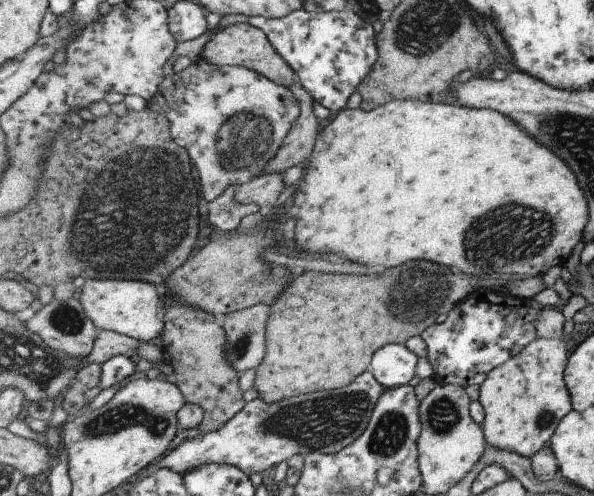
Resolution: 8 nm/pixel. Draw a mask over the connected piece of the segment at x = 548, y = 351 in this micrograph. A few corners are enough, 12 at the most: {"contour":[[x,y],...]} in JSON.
{"contour":[[562,337],[480,385],[488,445],[532,458],[573,409]]}

